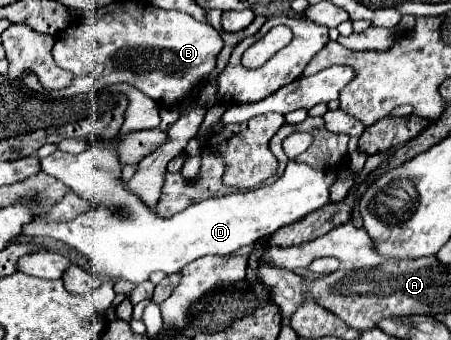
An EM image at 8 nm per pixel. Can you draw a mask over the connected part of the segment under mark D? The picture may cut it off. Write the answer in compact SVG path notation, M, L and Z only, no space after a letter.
M127 83L111 85L107 91L112 91L112 87L129 99L125 120L116 140L103 143L99 149L87 149L81 155L55 151L41 161L43 171L59 177L77 195L93 201L93 207L73 221L49 221L47 213L43 213L31 219L31 223L23 229L25 235L53 237L81 251L99 277L123 277L127 281L141 283L155 271L163 271L167 275L177 273L199 257L231 255L241 247L253 245L261 237L275 233L279 227L295 223L329 203L329 187L339 179L339 171L313 169L309 165L289 161L285 173L275 183L261 185L259 189L245 193L205 199L169 219L161 219L119 181L121 163L117 155L117 144L121 137L133 131L159 126L159 107L153 99Z

